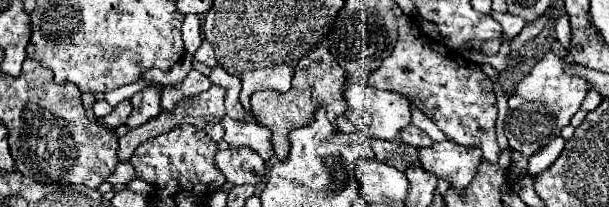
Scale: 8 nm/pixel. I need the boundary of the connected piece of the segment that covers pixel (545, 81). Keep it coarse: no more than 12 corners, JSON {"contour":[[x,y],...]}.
{"contour":[[547,52],[509,96],[509,146],[531,156],[561,134],[589,82]]}

